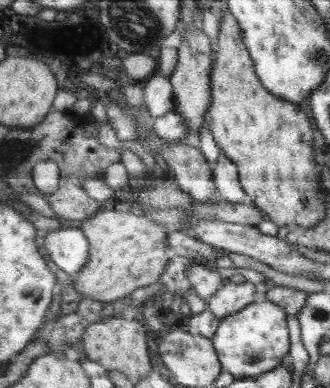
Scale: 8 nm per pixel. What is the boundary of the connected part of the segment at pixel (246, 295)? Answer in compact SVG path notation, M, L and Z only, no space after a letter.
M248 280L239 284L227 282L208 299L207 309L223 319L254 303L256 295L255 286Z

